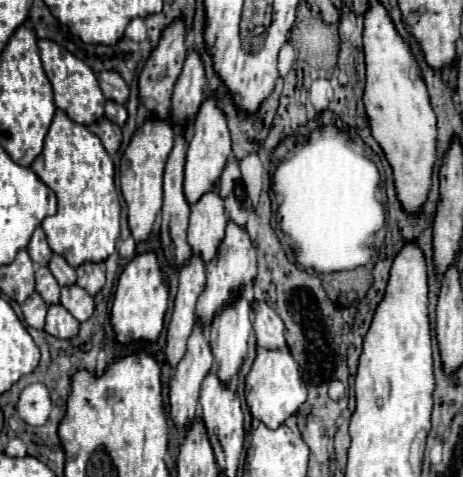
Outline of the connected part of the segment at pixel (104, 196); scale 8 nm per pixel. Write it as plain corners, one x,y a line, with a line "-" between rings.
59,109
55,111
45,137
41,157
45,169
39,169
39,163
33,163
31,169
51,191
55,191
59,205
57,213
41,223
51,251
65,257
73,269
81,263
103,263
115,251
121,215
111,157
97,135
93,135
87,127
73,123

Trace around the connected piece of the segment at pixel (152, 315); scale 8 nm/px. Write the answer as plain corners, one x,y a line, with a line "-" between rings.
143,253
131,259
119,277
113,307
111,307
111,327
115,333
115,343
121,345
129,345
129,341
155,343
163,329
167,297
169,297
169,289
163,281
163,273
155,253

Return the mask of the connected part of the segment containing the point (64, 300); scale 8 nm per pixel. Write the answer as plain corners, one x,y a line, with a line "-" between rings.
71,285
71,287
63,287
61,289
61,305
79,321
87,321
91,315
93,315
93,297
77,287
77,285

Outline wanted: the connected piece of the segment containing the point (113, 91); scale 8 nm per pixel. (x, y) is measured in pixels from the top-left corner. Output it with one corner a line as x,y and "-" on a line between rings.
115,71
99,73
99,87
101,87
101,93
105,95
105,99
111,99
121,105
125,105
129,99
129,87
121,79
121,75

